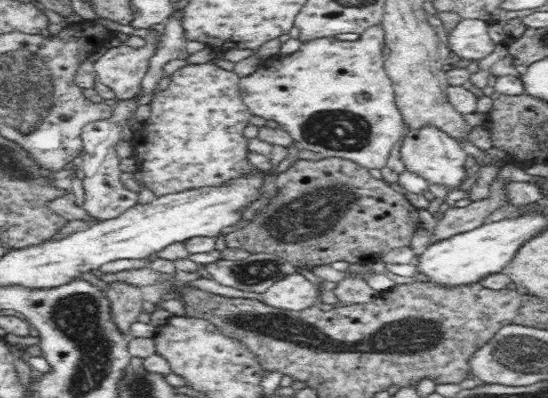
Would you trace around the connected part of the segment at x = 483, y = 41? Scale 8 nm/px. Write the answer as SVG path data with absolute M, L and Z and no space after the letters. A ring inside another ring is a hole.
M462 19L450 34L444 36L450 51L461 56L466 65L472 66L494 52L496 42L489 35L487 23L480 19Z

